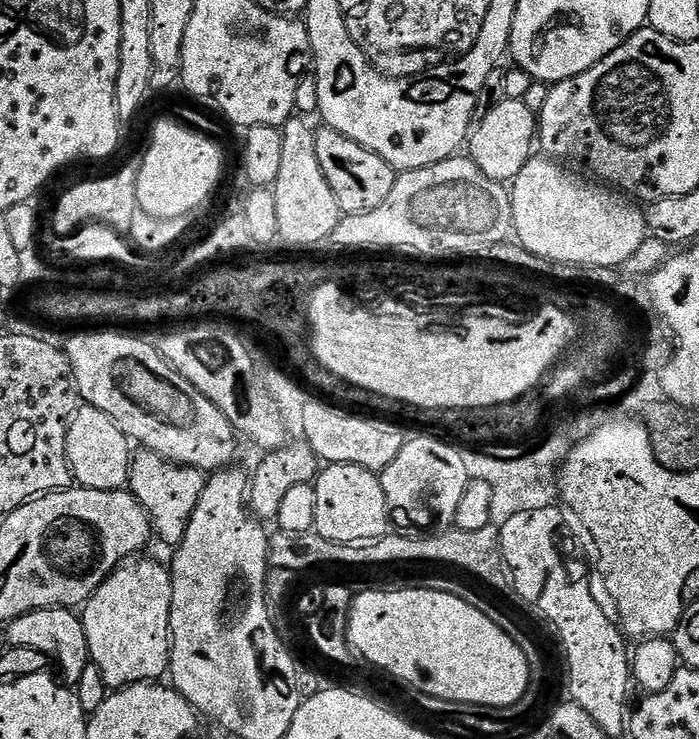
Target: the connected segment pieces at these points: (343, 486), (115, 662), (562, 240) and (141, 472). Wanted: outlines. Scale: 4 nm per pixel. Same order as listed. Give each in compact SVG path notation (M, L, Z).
M325 463L314 483L316 535L335 544L363 544L366 540L379 540L389 531L388 507L377 473L353 464Z
M144 558L133 559L106 577L82 608L91 667L97 668L110 690L159 681L170 668L168 610L172 576L158 561L140 559Z
M551 158L528 160L515 180L511 181L510 195L515 239L530 254L546 261L619 269L620 264L626 262L626 258L630 258L630 254L634 254L634 250L638 250L646 238L643 211L631 199L615 190L605 190L599 183L585 182Z
M140 454L131 461L128 469L128 488L140 505L148 512L152 521L155 539L164 544L175 546L182 542L186 532L188 519L194 514L194 506L198 506L198 498L202 498L202 490L206 479L205 473L197 468L187 468L181 464L172 464L161 456Z

